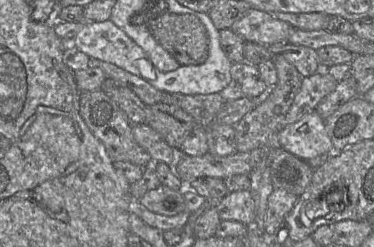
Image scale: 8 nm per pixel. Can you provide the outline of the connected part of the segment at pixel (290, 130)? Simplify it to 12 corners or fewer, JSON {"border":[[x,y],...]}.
{"border":[[314,112],[286,125],[279,145],[303,161],[333,153]]}

